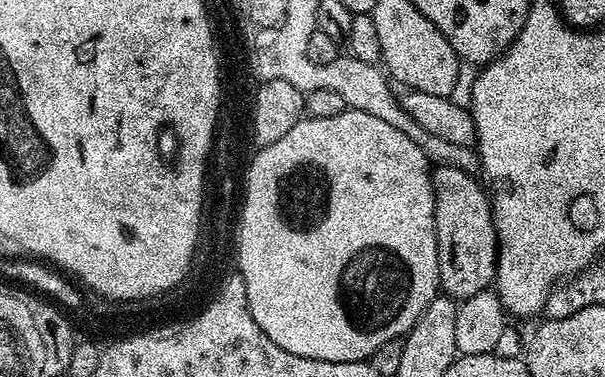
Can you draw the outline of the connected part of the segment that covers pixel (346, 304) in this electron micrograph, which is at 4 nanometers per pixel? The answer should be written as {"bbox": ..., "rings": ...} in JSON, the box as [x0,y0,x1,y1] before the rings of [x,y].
{"bbox":[237,108,441,361],"rings":[[[348,108],[347,112],[341,115],[333,115],[333,119],[301,119],[295,124],[293,131],[289,131],[289,135],[281,135],[281,139],[277,139],[277,143],[269,143],[256,148],[254,151],[256,152],[255,158],[247,165],[247,182],[244,183],[243,187],[241,185],[243,214],[241,211],[237,217],[237,266],[245,279],[247,306],[251,309],[253,319],[257,319],[261,331],[265,331],[265,335],[269,335],[269,339],[273,339],[273,343],[277,343],[277,347],[285,347],[285,351],[289,351],[293,355],[314,357],[316,361],[367,361],[373,355],[373,351],[377,351],[377,347],[381,347],[381,343],[389,343],[389,339],[403,337],[410,333],[419,316],[427,310],[429,303],[441,289],[439,284],[439,252],[437,251],[437,235],[435,234],[435,186],[431,183],[433,165],[432,162],[427,160],[423,149],[417,147],[417,143],[413,143],[413,139],[409,139],[409,135],[397,131],[397,127],[389,127],[389,123],[381,123],[381,119],[377,119],[368,113],[363,113],[360,109]]]}

